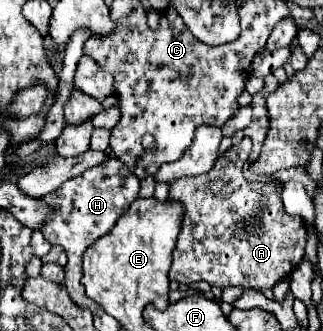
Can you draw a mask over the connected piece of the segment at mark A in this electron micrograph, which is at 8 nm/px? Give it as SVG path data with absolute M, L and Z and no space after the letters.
M223 153L216 159L215 165L210 172L205 175L199 175L199 177L181 177L179 181L173 181L171 183L171 191L169 191L169 199L171 201L181 201L185 205L185 215L183 215L183 227L181 227L181 233L177 237L177 247L173 249L173 265L171 265L171 271L169 271L169 279L175 279L183 285L191 285L195 281L207 281L215 287L247 287L247 289L255 289L255 291L265 291L265 289L273 289L281 279L285 279L303 259L303 253L305 253L305 241L307 241L307 229L305 229L305 223L299 215L289 215L285 209L283 209L283 203L281 203L281 189L283 189L283 183L277 181L277 187L263 187L263 183L257 183L257 181L247 181L243 177L243 161L237 159L237 155L233 153Z

